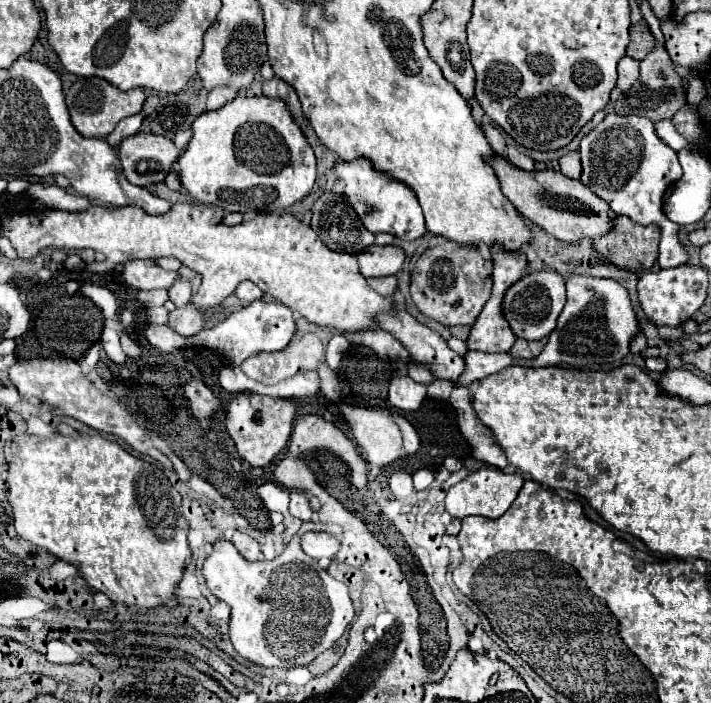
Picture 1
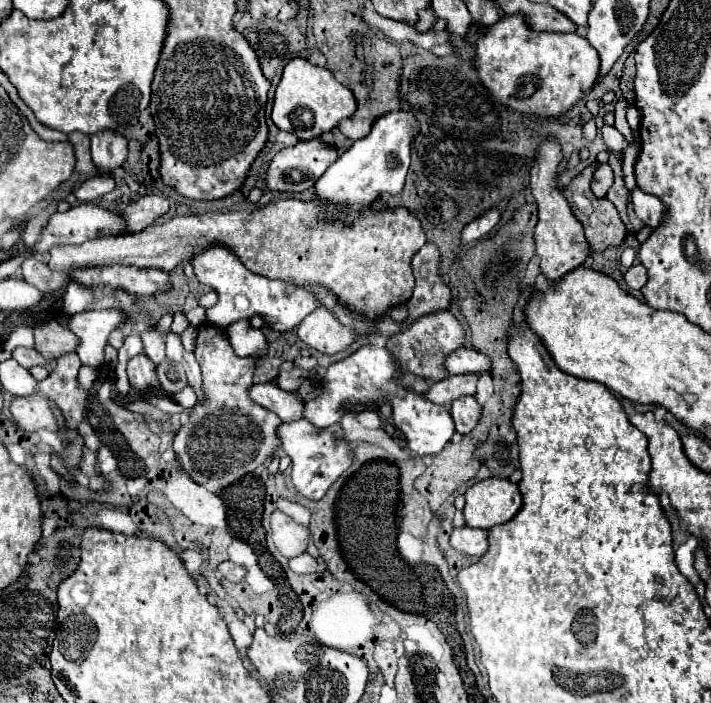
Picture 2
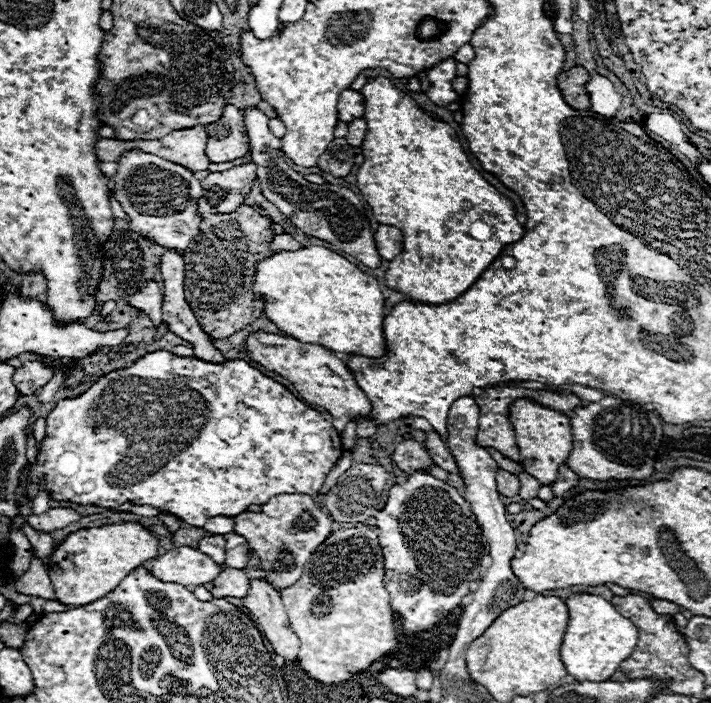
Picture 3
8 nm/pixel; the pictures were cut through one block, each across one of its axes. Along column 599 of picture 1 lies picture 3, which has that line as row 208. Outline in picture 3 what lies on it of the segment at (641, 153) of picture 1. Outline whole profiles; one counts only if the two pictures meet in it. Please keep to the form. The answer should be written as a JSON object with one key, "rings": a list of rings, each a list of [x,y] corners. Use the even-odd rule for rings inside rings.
{"rings":[[[142,150],[126,152],[118,166],[118,174],[112,176],[110,188],[116,200],[124,206],[130,228],[148,234],[164,248],[184,252],[200,232],[202,216],[196,212],[198,198],[202,196],[200,180],[188,168]]]}

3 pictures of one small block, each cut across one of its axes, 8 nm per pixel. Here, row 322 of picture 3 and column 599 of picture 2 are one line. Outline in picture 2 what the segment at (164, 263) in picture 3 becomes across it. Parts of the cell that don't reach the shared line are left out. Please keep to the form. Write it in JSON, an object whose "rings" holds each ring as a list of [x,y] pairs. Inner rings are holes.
{"rings":[[[600,164],[596,168],[596,172],[594,172],[594,178],[592,178],[592,192],[594,192],[594,196],[604,198],[606,192],[610,190],[610,186],[612,186],[612,178],[614,178],[612,176],[612,168],[608,164]]]}

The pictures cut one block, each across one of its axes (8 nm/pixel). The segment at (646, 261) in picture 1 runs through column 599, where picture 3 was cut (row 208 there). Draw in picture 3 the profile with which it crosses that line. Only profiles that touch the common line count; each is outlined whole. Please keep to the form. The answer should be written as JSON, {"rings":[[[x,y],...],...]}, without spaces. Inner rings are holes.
{"rings":[[[242,204],[232,214],[208,214],[208,216],[202,216],[198,244],[194,240],[188,246],[188,252],[184,252],[184,260],[186,260],[186,270],[184,270],[184,278],[186,278],[184,280],[184,296],[186,296],[186,302],[190,304],[190,308],[192,308],[194,316],[196,316],[196,320],[198,320],[198,324],[202,326],[202,330],[206,334],[210,334],[214,340],[222,340],[222,338],[232,336],[234,332],[242,330],[246,324],[252,324],[264,312],[262,300],[258,300],[250,292],[250,286],[254,282],[256,264],[262,258],[272,256],[270,240],[272,240],[274,232],[270,230],[270,224],[272,222],[268,218],[260,216],[254,208],[250,208],[246,204]]]}

